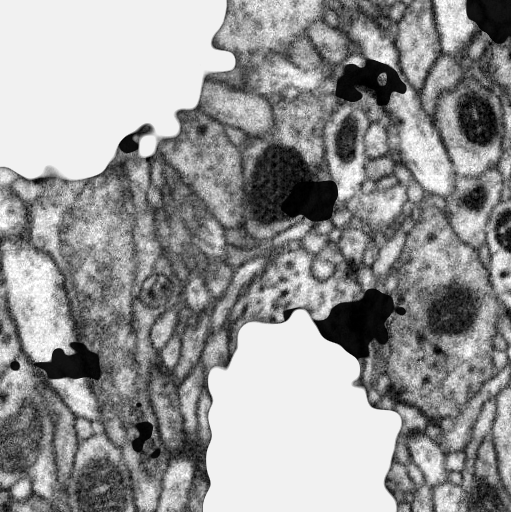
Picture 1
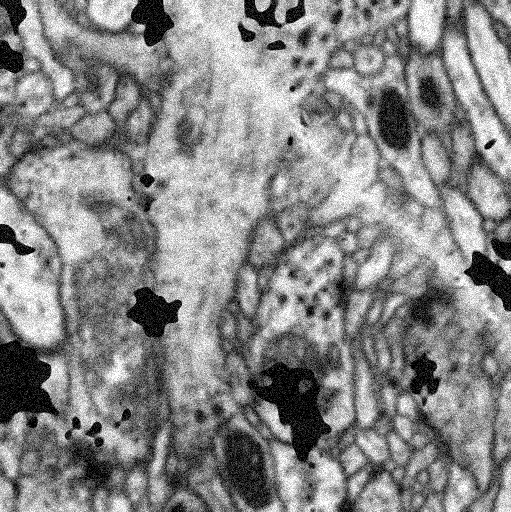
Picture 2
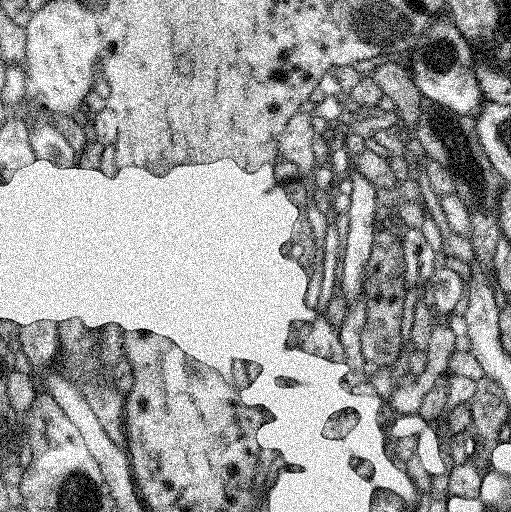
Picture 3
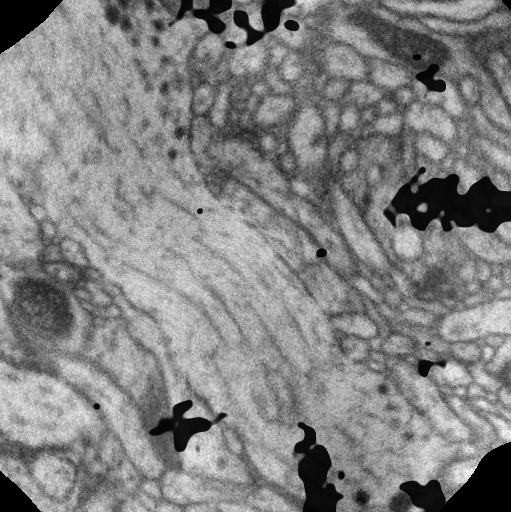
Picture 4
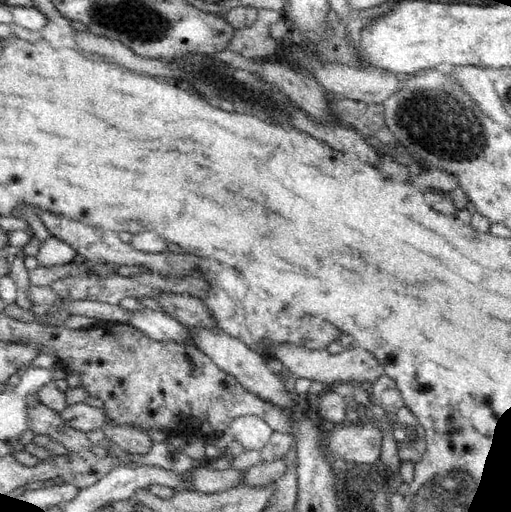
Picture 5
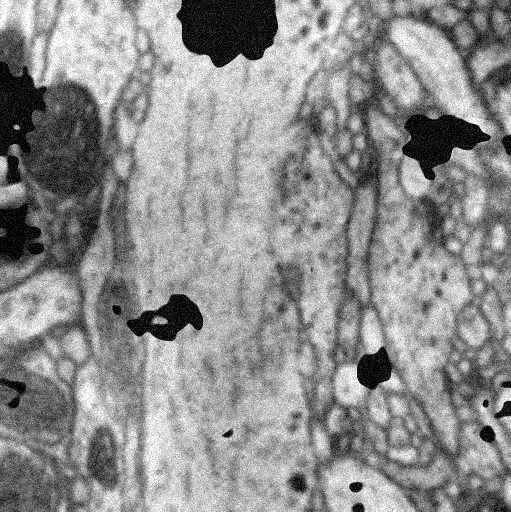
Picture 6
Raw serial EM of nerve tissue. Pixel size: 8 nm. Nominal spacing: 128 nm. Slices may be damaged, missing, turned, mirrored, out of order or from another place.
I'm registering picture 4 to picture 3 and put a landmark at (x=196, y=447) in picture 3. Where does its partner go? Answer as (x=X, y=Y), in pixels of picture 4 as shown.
(x=336, y=432)

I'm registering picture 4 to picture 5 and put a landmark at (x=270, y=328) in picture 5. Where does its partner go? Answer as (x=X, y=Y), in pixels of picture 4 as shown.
(x=275, y=215)

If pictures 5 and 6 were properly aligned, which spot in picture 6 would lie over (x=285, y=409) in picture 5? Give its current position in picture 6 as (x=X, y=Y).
(x=385, y=149)

